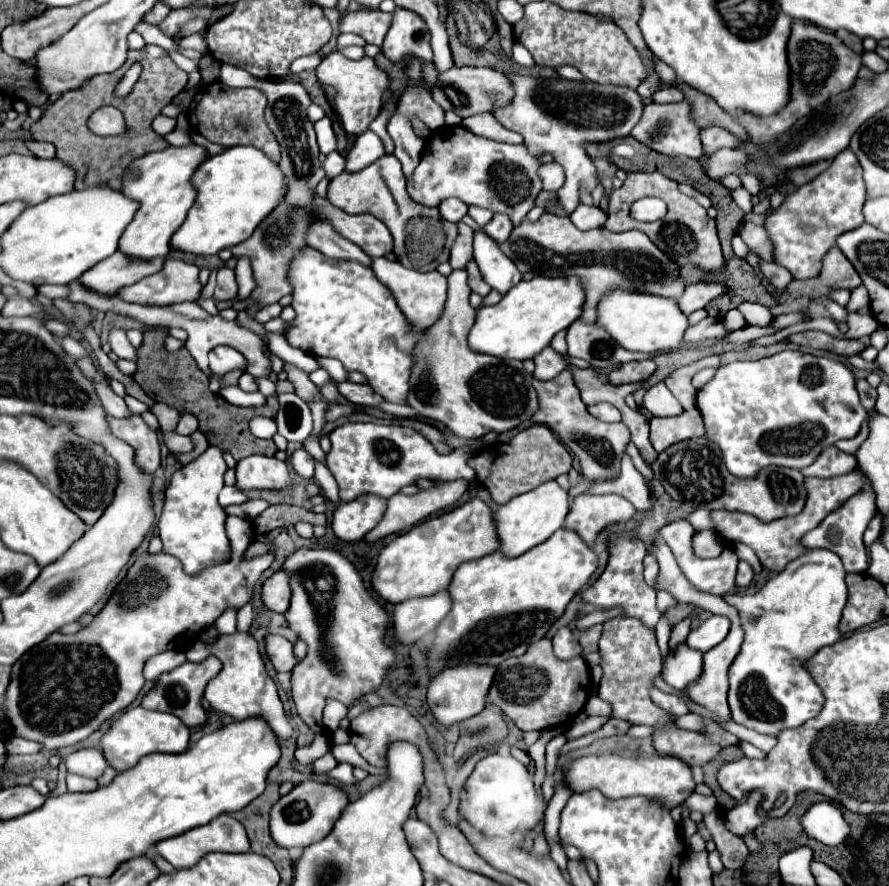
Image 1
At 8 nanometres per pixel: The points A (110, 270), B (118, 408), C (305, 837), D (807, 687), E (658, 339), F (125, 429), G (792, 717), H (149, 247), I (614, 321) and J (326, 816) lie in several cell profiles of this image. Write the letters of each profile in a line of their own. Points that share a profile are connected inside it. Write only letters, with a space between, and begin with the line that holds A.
A
B
C J
D G
E I
F
H

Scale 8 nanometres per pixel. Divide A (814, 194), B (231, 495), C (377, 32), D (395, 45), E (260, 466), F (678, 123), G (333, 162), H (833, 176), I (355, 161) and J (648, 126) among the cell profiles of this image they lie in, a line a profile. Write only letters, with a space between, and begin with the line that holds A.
A H
B
C
D
E
F J
G
I

